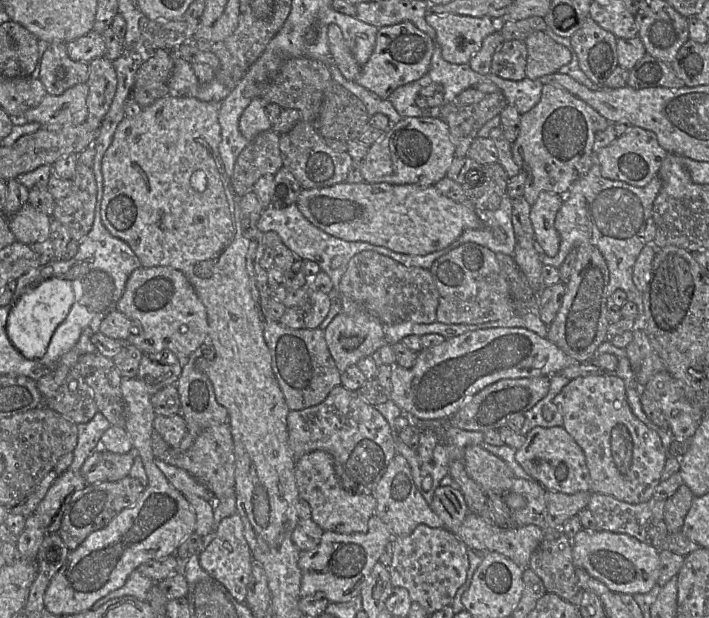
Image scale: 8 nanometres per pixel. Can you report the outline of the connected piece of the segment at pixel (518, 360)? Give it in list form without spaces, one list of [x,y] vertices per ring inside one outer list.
[[[490,328],[466,332],[462,335],[446,339],[442,344],[422,349],[414,365],[405,369],[401,366],[391,366],[392,390],[390,399],[401,409],[420,419],[448,420],[468,400],[502,379],[532,378],[551,376],[568,366],[579,363],[567,355],[550,340],[540,337],[526,328]]]

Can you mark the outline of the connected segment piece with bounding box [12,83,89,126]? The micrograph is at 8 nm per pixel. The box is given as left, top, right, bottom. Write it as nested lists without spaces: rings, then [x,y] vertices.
[[[86,83],[77,84],[61,95],[47,94],[34,108],[23,115],[12,118],[15,123],[38,122],[42,126],[59,124],[62,126],[79,125],[88,116],[87,96],[89,88]]]

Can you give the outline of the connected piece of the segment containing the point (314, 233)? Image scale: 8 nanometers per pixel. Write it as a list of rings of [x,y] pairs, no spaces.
[[[295,203],[284,208],[274,208],[272,206],[264,208],[257,222],[257,228],[263,233],[270,231],[276,232],[280,236],[282,243],[294,253],[295,260],[297,258],[300,258],[302,260],[314,261],[319,265],[320,270],[325,272],[330,277],[333,284],[333,289],[331,293],[328,294],[328,296],[331,300],[333,299],[333,301],[327,316],[319,326],[319,329],[322,329],[323,331],[325,331],[331,321],[342,312],[342,294],[339,291],[339,285],[341,277],[343,276],[347,268],[348,262],[354,255],[363,251],[373,251],[381,255],[390,257],[406,267],[419,267],[429,269],[436,259],[451,251],[450,244],[448,247],[442,250],[438,250],[427,255],[409,255],[394,252],[385,247],[375,246],[367,242],[345,241],[332,236],[314,226],[303,216]]]

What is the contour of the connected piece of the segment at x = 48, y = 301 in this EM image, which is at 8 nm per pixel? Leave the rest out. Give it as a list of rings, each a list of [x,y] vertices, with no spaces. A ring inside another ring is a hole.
[[[52,276],[42,280],[31,292],[24,294],[11,308],[7,320],[7,336],[13,346],[27,359],[40,359],[56,328],[65,320],[74,302],[70,281]]]

